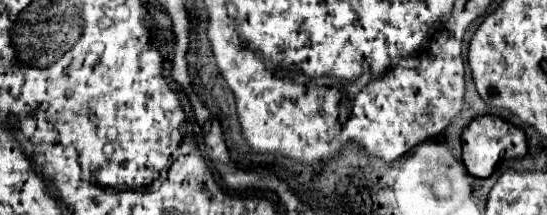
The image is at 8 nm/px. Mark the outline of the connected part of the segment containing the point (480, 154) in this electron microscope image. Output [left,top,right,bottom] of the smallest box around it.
[461,116,527,178]

